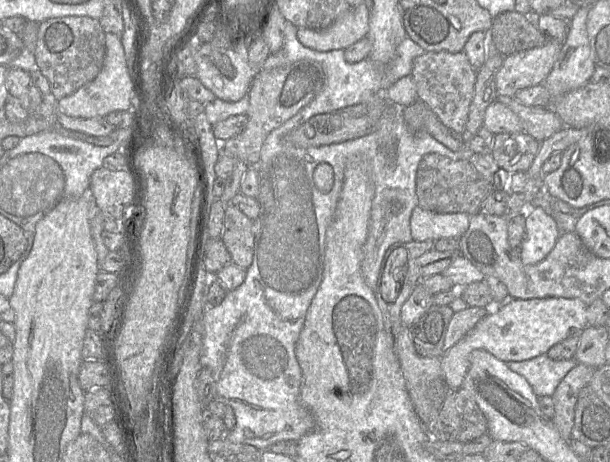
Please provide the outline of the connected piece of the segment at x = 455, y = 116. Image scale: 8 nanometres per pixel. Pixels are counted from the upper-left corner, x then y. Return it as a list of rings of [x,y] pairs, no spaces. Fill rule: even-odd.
[[[428,51],[414,58],[410,75],[417,87],[418,100],[425,102],[450,131],[462,135],[474,95],[476,72],[464,51]]]

